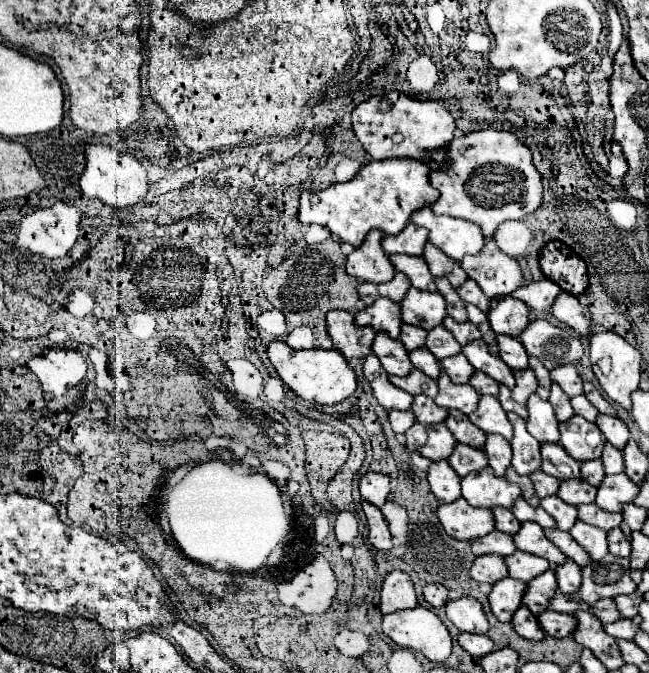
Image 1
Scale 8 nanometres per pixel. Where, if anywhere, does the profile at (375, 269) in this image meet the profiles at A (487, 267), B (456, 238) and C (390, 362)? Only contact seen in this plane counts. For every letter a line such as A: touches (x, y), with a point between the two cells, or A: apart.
A: apart
B: apart
C: apart

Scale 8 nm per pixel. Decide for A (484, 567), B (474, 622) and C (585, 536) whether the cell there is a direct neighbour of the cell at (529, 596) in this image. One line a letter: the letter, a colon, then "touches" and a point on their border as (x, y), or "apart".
A: apart
B: apart
C: apart

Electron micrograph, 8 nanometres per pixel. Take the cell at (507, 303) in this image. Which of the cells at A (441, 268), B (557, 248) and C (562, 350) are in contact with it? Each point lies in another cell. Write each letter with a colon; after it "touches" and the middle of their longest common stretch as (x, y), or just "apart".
A: apart
B: apart
C: touches (523, 330)

